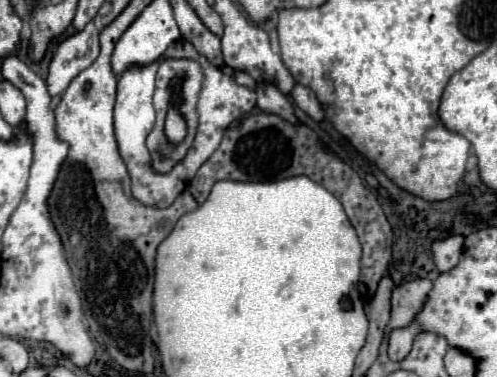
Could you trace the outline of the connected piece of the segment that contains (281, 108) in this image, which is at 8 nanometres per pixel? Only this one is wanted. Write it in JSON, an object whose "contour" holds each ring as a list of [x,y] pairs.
{"contour":[[[258,84],[256,88],[256,94],[258,94],[258,102],[256,106],[264,112],[270,112],[270,114],[278,114],[280,118],[286,118],[288,122],[298,122],[296,114],[294,114],[294,106],[292,102],[280,94],[280,90],[272,84]]]}

